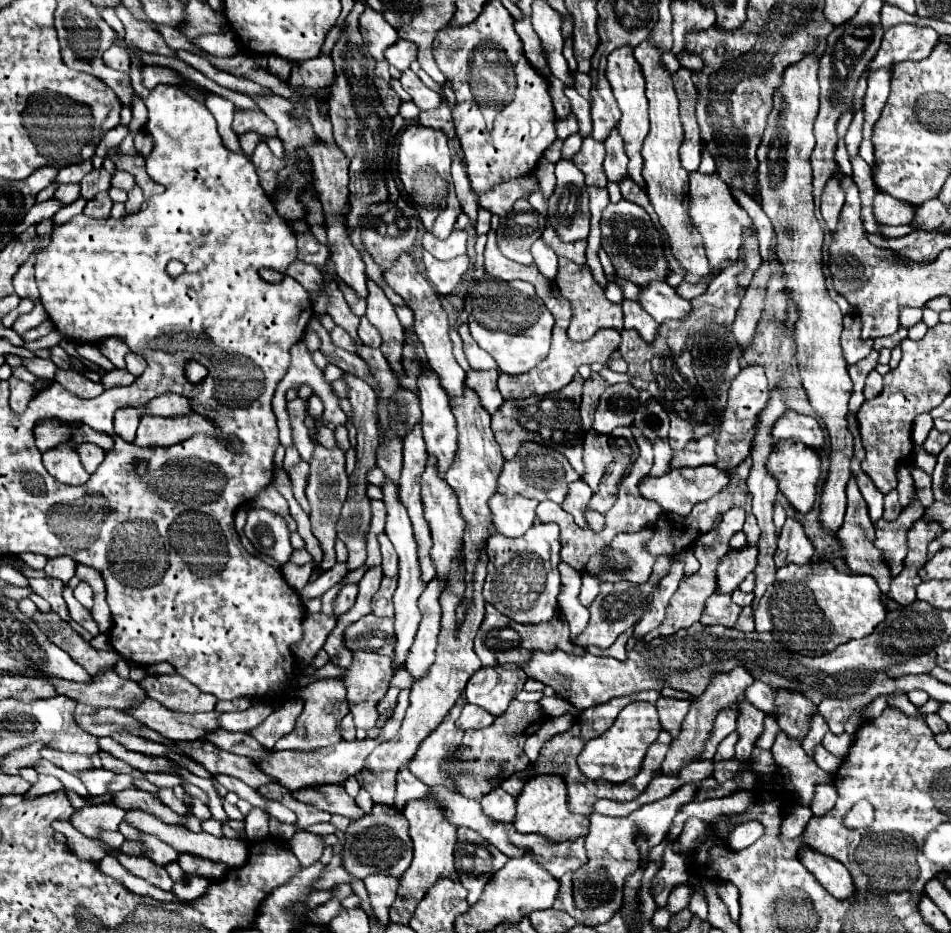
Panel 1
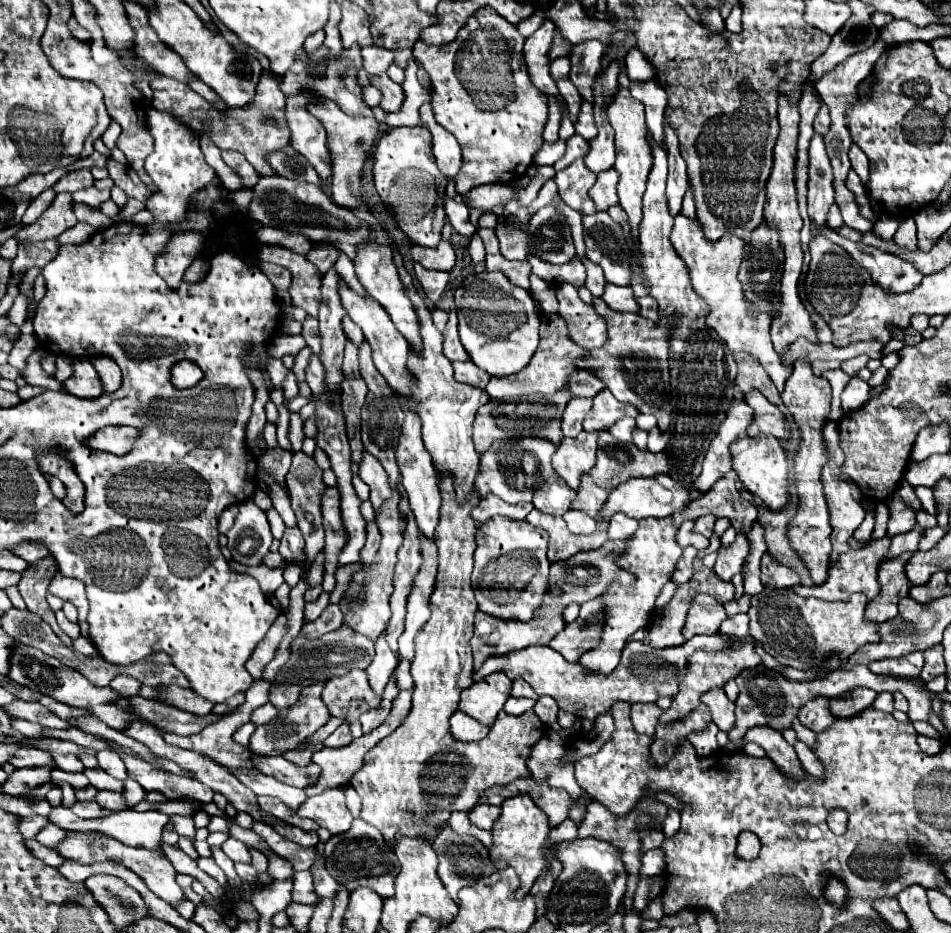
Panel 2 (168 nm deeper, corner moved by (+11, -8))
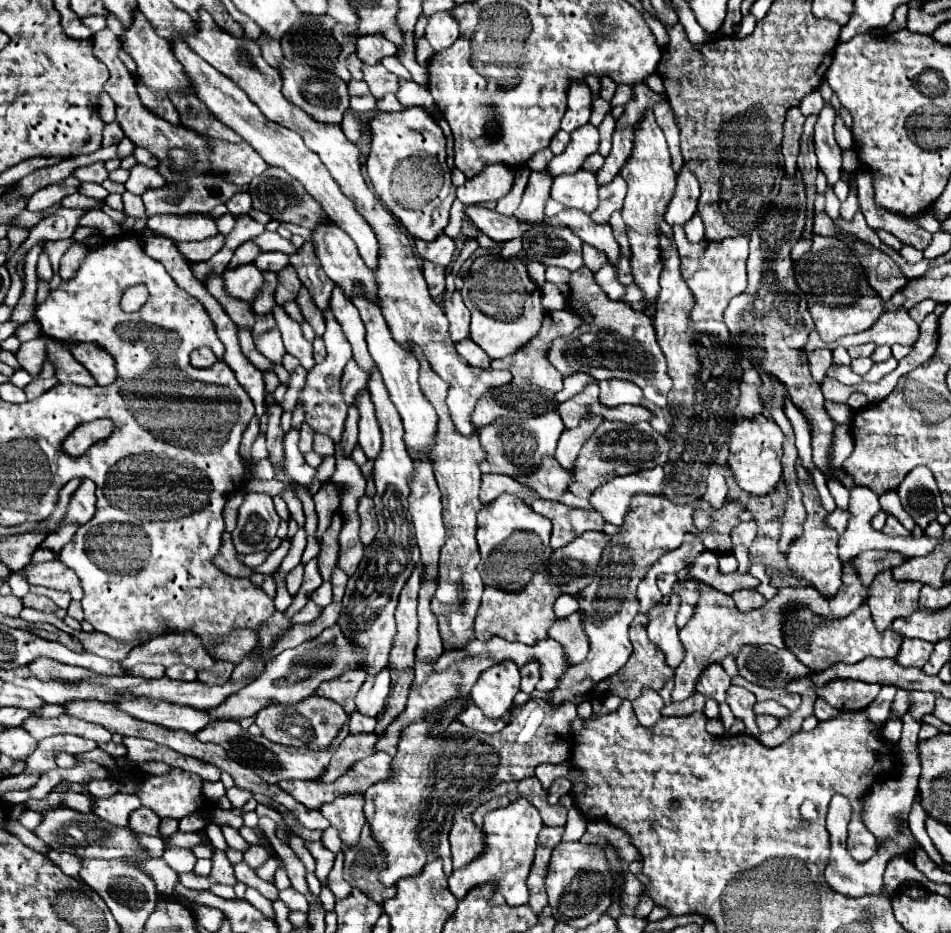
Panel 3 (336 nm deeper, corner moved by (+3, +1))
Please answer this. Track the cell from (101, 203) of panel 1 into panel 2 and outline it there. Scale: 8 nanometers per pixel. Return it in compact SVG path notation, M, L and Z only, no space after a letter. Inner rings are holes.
M90 187L90 189L84 189L84 191L76 191L72 197L74 197L76 203L84 203L84 205L92 207L94 211L100 211L100 203L110 199L110 191L100 191L96 187Z

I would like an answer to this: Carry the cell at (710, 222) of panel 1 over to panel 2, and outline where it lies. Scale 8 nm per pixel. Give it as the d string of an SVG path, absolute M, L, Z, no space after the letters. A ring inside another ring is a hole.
M684 213L676 215L674 229L670 233L670 241L676 249L676 253L686 261L694 289L706 299L706 303L710 307L710 313L706 319L708 325L712 329L716 329L716 333L728 345L730 351L748 351L750 355L754 355L766 367L766 371L768 371L770 379L776 383L778 391L782 391L786 377L790 377L792 363L804 355L809 355L810 362L815 360L846 361L846 359L852 359L852 357L862 355L862 353L870 355L870 359L880 359L882 343L876 343L876 341L874 343L872 341L870 343L854 343L848 347L835 347L832 343L810 343L803 337L790 346L784 357L778 357L771 340L772 318L767 313L754 313L756 309L746 299L746 295L742 291L742 283L738 281L738 269L740 269L744 255L748 253L750 243L744 239L736 239L732 235L724 235L722 239L716 239L716 241L706 239L702 223L698 221L698 217L690 219Z

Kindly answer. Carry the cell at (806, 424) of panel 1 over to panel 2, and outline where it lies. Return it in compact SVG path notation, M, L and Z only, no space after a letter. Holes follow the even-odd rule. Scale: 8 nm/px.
M758 391L746 393L746 401L750 401L750 405L754 407L754 421L748 429L748 437L774 435L782 441L790 441L790 425L776 405L772 405Z

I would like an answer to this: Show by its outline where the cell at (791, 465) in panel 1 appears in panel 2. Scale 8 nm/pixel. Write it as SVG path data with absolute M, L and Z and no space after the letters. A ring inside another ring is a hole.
M742 437L742 441L734 443L734 471L738 479L744 483L746 491L762 499L764 505L770 507L772 511L780 511L790 503L788 457L782 443L776 437L758 437L758 441L750 437Z

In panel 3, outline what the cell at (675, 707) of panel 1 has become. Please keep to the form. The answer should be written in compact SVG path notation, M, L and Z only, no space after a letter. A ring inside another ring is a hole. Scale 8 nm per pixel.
M644 688L642 694L632 702L636 718L642 726L652 726L658 718L660 718L660 710L664 706L662 698L658 696L656 690L652 688Z

